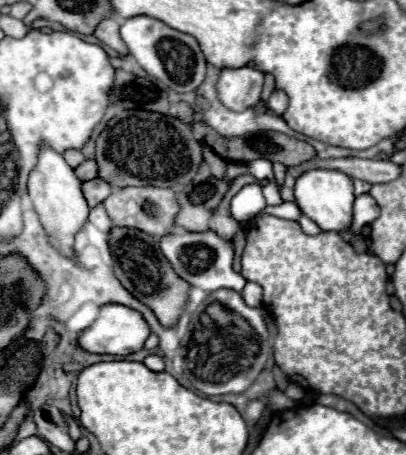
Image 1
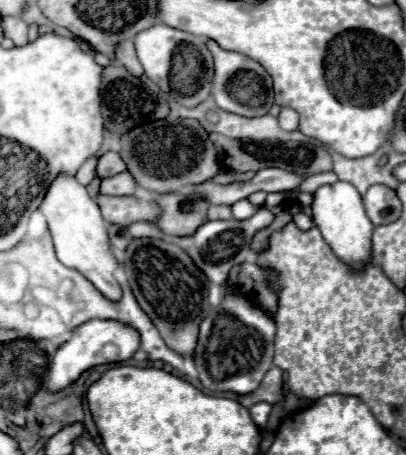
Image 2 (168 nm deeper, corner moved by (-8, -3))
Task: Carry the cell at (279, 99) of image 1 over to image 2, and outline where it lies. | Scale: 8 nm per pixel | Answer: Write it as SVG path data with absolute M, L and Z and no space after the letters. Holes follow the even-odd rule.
M284 107L284 109L280 111L278 121L280 121L280 127L282 127L284 131L294 131L294 129L298 129L298 113L296 113L294 109Z

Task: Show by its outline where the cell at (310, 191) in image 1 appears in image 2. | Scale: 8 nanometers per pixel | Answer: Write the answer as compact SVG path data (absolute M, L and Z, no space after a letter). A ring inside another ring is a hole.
M336 181L332 185L320 187L314 193L312 217L314 217L314 223L320 229L322 237L336 253L336 257L342 263L346 263L352 271L362 271L370 263L374 225L372 225L372 221L368 221L368 215L362 205L362 197L354 185L348 185L344 181Z

